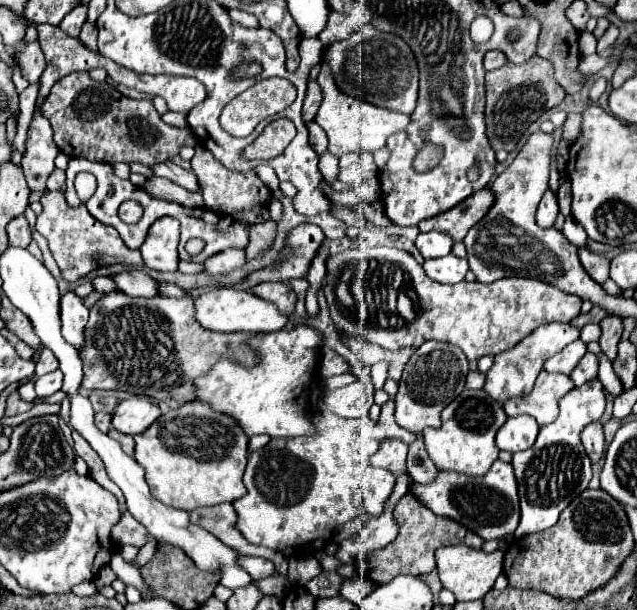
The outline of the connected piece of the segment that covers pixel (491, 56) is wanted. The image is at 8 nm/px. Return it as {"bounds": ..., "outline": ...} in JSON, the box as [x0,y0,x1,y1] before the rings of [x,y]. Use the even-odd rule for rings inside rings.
{"bounds":[483,51,507,71],"outline":[[[487,51],[485,53],[485,59],[483,59],[483,67],[485,71],[491,71],[491,69],[499,69],[507,63],[507,57],[503,57],[503,53],[499,51]]]}

